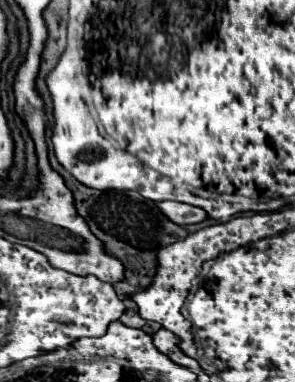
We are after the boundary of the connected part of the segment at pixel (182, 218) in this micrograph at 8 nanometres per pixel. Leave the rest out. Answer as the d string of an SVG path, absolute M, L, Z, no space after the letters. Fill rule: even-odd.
M160 202L156 204L160 206L160 212L164 216L168 216L168 220L172 220L174 224L198 224L202 220L206 220L206 212L202 208L190 206L190 204L182 204L182 202Z

